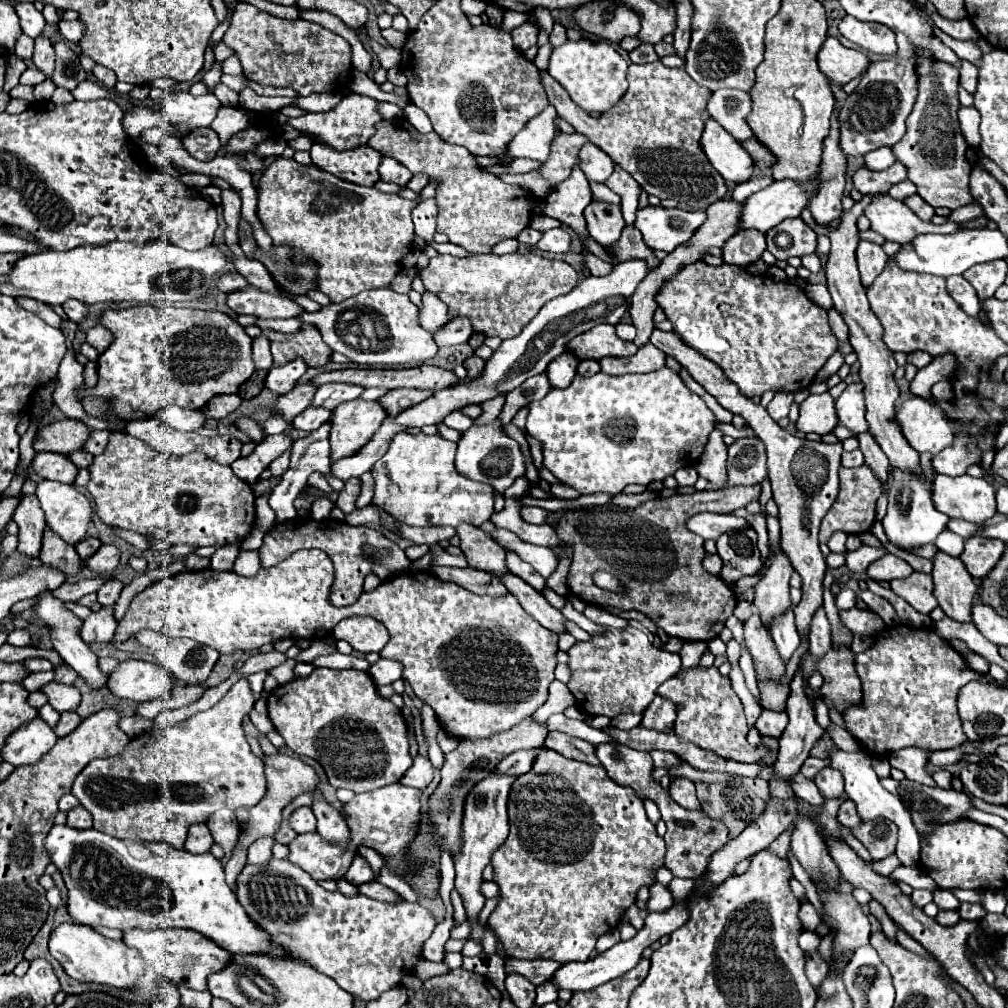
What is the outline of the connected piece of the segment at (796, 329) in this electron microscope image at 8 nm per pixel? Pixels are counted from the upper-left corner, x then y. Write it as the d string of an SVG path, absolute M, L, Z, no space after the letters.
M696 261L666 281L656 301L674 325L674 333L706 359L722 367L726 379L738 385L750 399L764 391L796 393L806 389L828 357L838 349L838 339L830 333L828 313L814 305L796 283L776 283L768 275L752 275L738 265L724 263L722 267L710 267L704 261Z

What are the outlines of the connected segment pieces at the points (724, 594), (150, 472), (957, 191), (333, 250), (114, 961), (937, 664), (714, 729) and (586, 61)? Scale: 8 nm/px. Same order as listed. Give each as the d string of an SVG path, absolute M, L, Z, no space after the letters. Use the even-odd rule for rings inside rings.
M750 485L750 487L724 487L718 491L700 491L694 495L674 495L666 499L654 499L638 505L636 509L628 507L618 507L618 505L598 505L598 507L586 507L586 509L570 509L564 511L554 525L554 531L560 539L552 551L556 553L558 559L566 553L566 547L572 547L572 563L570 571L566 577L568 589L582 601L598 607L618 607L618 609L636 609L650 617L656 627L664 629L668 635L680 637L684 641L710 641L720 635L724 629L726 619L732 615L736 607L736 595L734 591L716 575L708 573L702 567L702 557L704 557L704 541L702 537L694 535L688 531L686 521L702 512L714 512L719 514L731 513L740 507L746 507L750 501L758 499L762 493L762 485ZM596 571L608 571L612 573L620 585L622 591L606 591L600 589L594 583L594 573Z
M112 431L106 451L94 457L88 491L94 497L96 515L104 523L154 533L170 545L238 545L242 537L250 535L256 519L254 491L230 467L214 463L202 453L182 457L160 453L126 431Z
M914 47L914 61L918 71L918 97L912 113L906 119L906 135L894 145L894 155L908 169L908 179L916 183L918 195L932 207L956 209L972 203L968 191L970 165L966 161L964 137L960 133L956 111L958 101L958 67L934 59L934 55L924 47Z
M276 157L272 161L272 165L264 171L264 175L260 177L258 181L258 219L264 227L264 231L272 237L272 241L276 245L290 245L292 249L292 261L298 263L304 261L304 265L312 265L316 269L316 287L318 291L322 291L324 295L330 297L330 303L342 303L346 301L348 297L354 297L366 289L388 289L390 287L390 281L398 275L398 265L400 265L400 259L412 249L412 237L414 237L414 223L412 223L412 217L410 217L410 211L412 211L414 203L408 201L408 199L402 199L398 195L390 195L390 193L382 193L374 187L364 187L364 185L354 185L354 183L348 183L344 179L336 179L334 175L328 175L326 171L320 171L320 167L316 167L314 163L310 165L302 165L302 163L296 163L294 159L284 159L284 157Z
M60 923L50 935L48 949L50 955L60 961L64 971L78 981L92 981L120 989L134 989L142 977L144 959L140 959L140 955L120 939L104 937L100 931L96 931L90 925Z
M896 625L888 629L890 631L878 635L864 653L854 655L856 673L862 679L862 701L842 711L846 729L854 739L860 741L860 747L870 757L886 757L886 753L892 755L906 747L920 747L924 751L960 747L966 741L966 735L960 729L956 711L958 689L970 681L996 683L996 679L992 679L988 673L970 669L964 657L954 647L950 647L934 629L916 629L910 625Z
M692 667L686 671L678 671L666 683L658 687L658 695L672 701L676 705L676 723L674 735L698 745L704 751L712 751L724 759L734 759L742 763L760 763L768 753L764 743L750 745L746 741L748 725L740 697L730 685L730 677L720 675L718 667Z
M568 39L552 51L548 61L548 73L568 91L572 101L586 113L606 113L622 99L628 89L626 69L628 63L612 47L612 43L604 39Z

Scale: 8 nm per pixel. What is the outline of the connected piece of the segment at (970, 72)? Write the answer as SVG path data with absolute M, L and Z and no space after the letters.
M962 61L960 63L960 85L968 91L974 93L976 85L978 85L978 67L970 61Z

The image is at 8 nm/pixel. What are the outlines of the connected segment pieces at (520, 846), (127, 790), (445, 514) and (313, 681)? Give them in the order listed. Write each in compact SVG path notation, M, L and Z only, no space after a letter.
M550 749L542 751L542 755L538 755L538 759L534 761L534 767L526 775L520 775L514 781L514 787L510 791L508 815L510 815L510 835L492 853L494 881L500 887L500 897L502 899L496 905L496 909L492 911L492 915L488 917L488 925L496 931L498 939L504 945L506 955L512 957L512 959L528 959L528 961L532 961L532 959L552 959L552 961L558 961L558 963L588 961L590 953L594 951L594 945L596 945L598 937L612 931L618 925L620 915L634 903L636 891L642 885L652 885L656 881L656 871L664 865L664 853L666 853L664 839L656 833L656 825L648 819L648 815L644 811L644 803L636 795L636 791L630 791L630 787L614 783L606 775L604 767L594 767L594 765L588 765L588 763L566 759L566 757L562 757L562 755L558 755L556 751L550 751Z
M240 679L214 707L200 711L174 727L162 729L154 727L152 735L144 733L134 737L124 753L104 759L94 759L88 763L72 785L72 793L78 797L80 805L94 817L94 827L118 839L142 839L142 841L162 841L170 847L184 847L188 825L206 821L214 811L228 807L254 807L266 793L264 761L258 759L244 737L242 719L254 707L254 693L248 679Z
M406 431L396 433L388 445L388 451L370 469L374 477L372 501L400 523L412 527L458 527L460 523L470 523L474 527L480 527L494 513L494 489L486 487L484 483L474 483L464 475L458 475L458 471L454 469L454 455L456 455L456 445L452 441L442 439L438 433L436 435L424 435L424 433L410 435Z
M316 667L306 679L292 679L286 685L278 685L268 695L268 717L294 753L312 757L326 769L328 781L334 787L352 789L354 793L374 791L378 787L396 783L412 765L406 739L408 727L402 711L390 699L378 693L378 687L366 671Z

